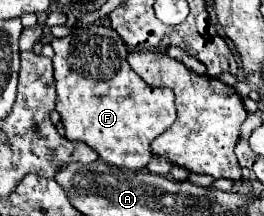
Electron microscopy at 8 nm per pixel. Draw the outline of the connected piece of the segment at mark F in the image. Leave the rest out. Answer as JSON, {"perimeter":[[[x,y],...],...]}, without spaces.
{"perimeter":[[[79,26],[67,38],[53,38],[55,56],[55,110],[61,116],[69,140],[81,140],[91,146],[107,164],[127,170],[141,170],[151,160],[151,142],[175,122],[175,94],[169,88],[147,86],[127,64],[127,44],[111,26]]]}

